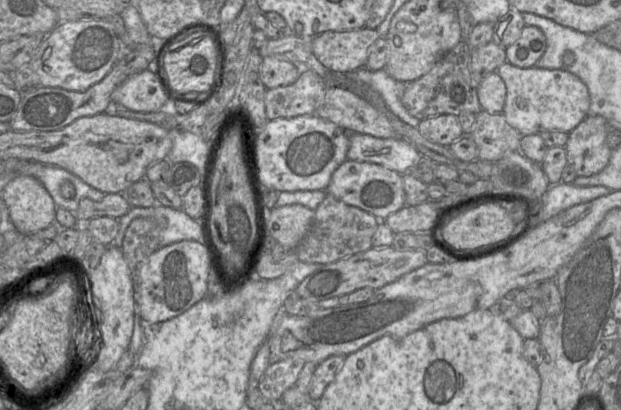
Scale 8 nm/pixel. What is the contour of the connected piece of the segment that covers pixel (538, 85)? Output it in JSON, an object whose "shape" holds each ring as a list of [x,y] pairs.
{"shape":[[[506,61],[497,72],[506,86],[502,114],[506,122],[523,136],[540,134],[542,131],[570,133],[588,116],[588,88],[580,78],[564,68],[519,68]]]}

